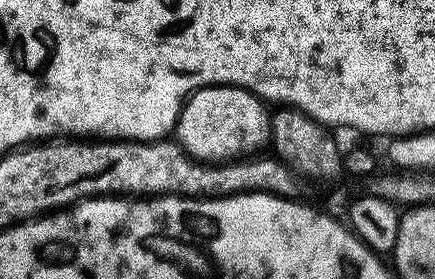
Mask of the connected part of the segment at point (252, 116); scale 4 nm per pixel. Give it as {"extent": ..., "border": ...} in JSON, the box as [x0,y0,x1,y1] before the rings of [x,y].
{"extent":[176,88,268,162],"border":[[[199,88],[182,105],[176,125],[176,140],[195,160],[225,162],[253,153],[268,140],[268,112],[263,101],[242,88]]]}

